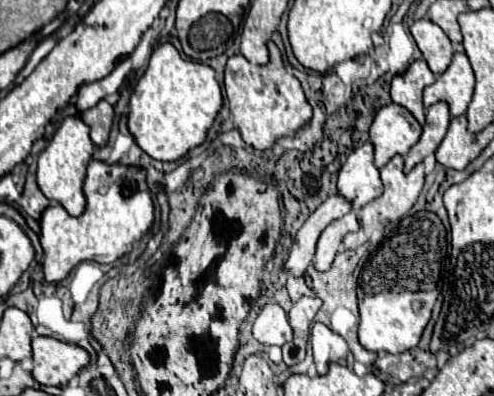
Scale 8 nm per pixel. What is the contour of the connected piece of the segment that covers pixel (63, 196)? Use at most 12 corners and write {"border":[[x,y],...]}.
{"border":[[67,117],[37,161],[37,183],[69,215],[85,211],[89,127]]}

